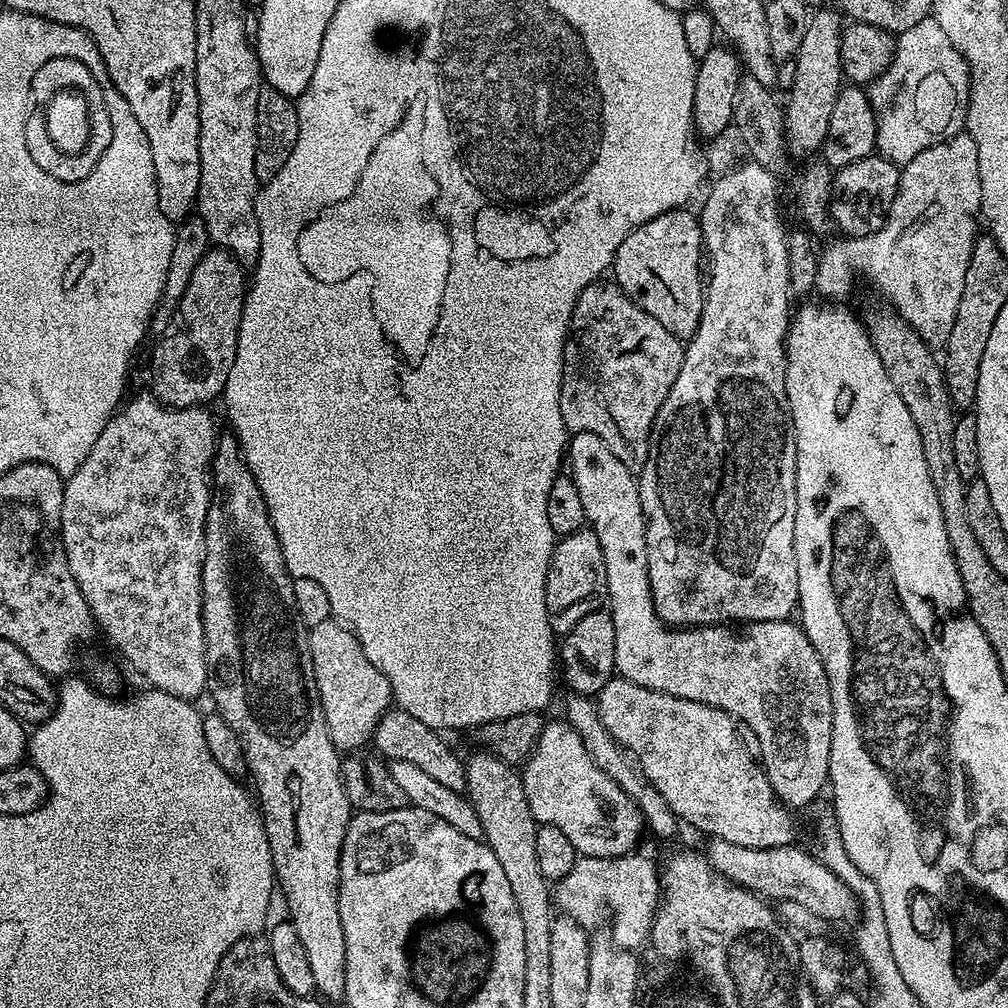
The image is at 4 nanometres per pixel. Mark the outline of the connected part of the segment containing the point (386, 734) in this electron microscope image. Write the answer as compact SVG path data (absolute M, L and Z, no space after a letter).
M393 707L385 712L384 717L378 722L378 726L372 734L371 743L376 744L377 750L375 749L375 751L385 761L414 762L414 766L426 770L426 774L430 774L430 778L442 782L442 786L447 786L449 790L455 792L464 792L468 787L465 761L459 760L452 753L451 746L440 736L443 735L437 729L426 726L426 722L418 722L418 718L414 718L414 714L406 714L401 708Z

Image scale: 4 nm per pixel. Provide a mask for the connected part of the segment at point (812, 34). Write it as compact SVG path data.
M824 8L808 21L806 38L802 38L800 51L794 57L796 77L787 93L788 104L784 108L784 131L788 148L796 152L812 152L823 149L826 130L830 126L830 114L842 87L840 67L840 38L842 16L839 11Z

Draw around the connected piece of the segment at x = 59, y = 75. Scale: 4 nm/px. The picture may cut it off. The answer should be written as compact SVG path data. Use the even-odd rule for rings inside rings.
M52 58L44 62L31 76L32 100L35 103L40 103L40 106L47 104L52 96L63 88L75 88L86 99L90 118L89 138L86 145L81 151L76 153L66 153L60 150L52 142L52 138L50 138L50 134L47 132L46 122L39 120L39 117L37 120L36 115L32 114L29 115L26 122L26 150L29 151L30 158L42 170L45 170L46 174L50 174L52 178L56 178L58 181L66 182L67 184L76 184L78 181L84 181L85 178L93 173L94 167L101 160L102 154L110 146L113 126L111 125L110 114L107 113L103 87L93 78L84 63L78 62L74 58Z

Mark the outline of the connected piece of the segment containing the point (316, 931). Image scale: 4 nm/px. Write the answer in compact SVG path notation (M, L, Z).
M227 434L219 437L216 452L212 455L210 465L210 487L212 501L208 504L206 526L204 527L204 561L202 562L202 626L206 642L206 662L208 663L207 691L212 691L212 700L216 703L215 711L238 734L244 747L244 757L248 763L250 780L256 783L255 795L258 797L258 807L264 821L265 834L272 855L274 880L284 891L284 904L288 907L287 919L292 921L294 930L298 930L298 938L302 942L302 950L306 950L306 959L310 962L310 971L314 974L314 986L321 997L329 996L332 1000L340 1000L346 986L346 934L342 934L342 918L338 914L338 894L340 893L340 855L346 838L348 823L352 821L354 809L344 793L344 778L342 775L342 756L336 751L334 742L326 730L324 715L320 709L320 698L316 691L316 679L312 676L312 659L308 657L308 632L296 614L294 598L292 597L293 576L288 572L286 562L282 558L280 543L276 537L274 526L270 522L270 514L266 510L266 502L262 492L254 482L254 474L250 470L236 472L236 468L248 468L244 455L240 452L240 444L235 435Z

